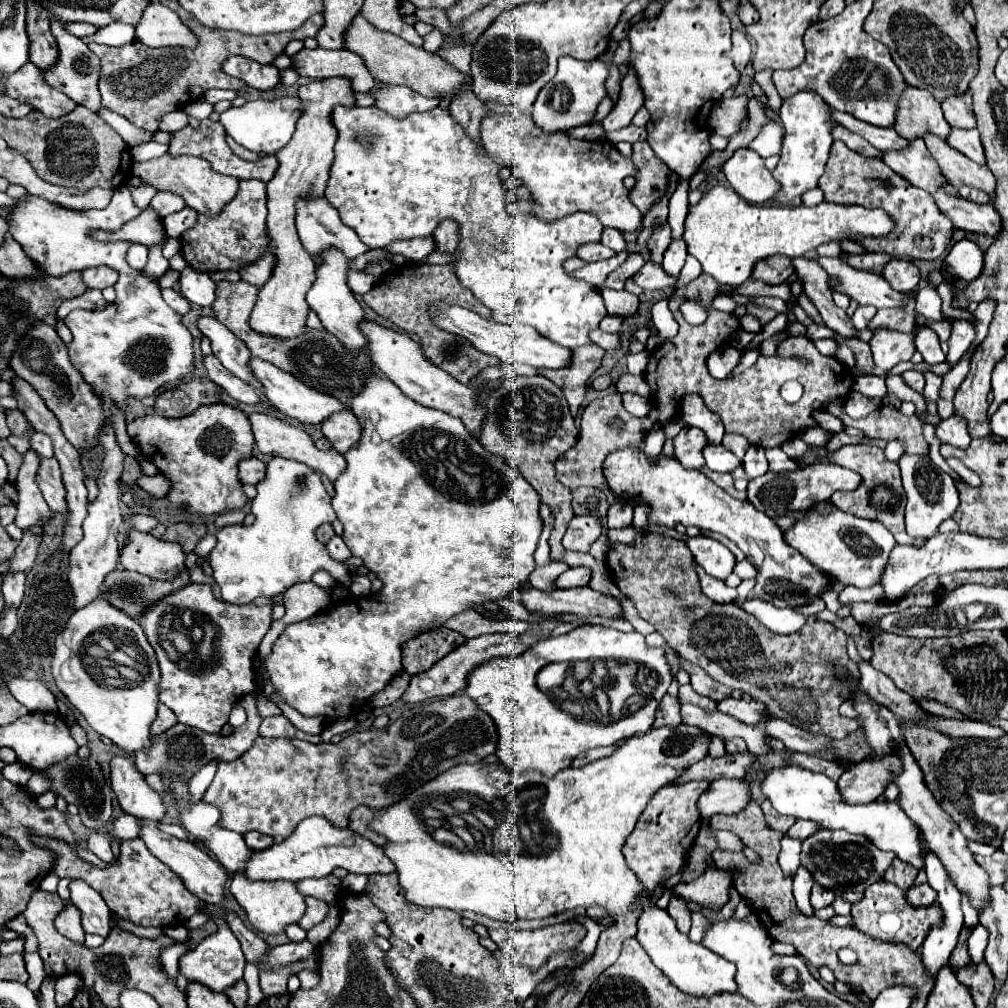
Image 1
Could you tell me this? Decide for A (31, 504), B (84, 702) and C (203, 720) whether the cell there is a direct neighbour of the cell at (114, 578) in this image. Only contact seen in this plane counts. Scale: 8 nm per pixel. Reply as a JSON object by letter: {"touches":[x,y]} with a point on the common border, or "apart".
{"A":"apart","B":{"touches":[117,607]},"C":{"touches":[159,598]}}

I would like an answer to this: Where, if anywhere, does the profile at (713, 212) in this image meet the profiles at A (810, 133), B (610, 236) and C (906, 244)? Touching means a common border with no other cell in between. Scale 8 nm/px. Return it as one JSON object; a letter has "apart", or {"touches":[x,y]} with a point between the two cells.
{"A":{"touches":[786,205]},"B":"apart","C":{"touches":[867,208]}}

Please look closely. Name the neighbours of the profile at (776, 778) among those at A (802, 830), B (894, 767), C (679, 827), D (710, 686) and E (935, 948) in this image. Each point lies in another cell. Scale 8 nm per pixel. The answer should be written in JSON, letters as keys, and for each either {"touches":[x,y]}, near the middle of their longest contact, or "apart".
{"A":{"touches":[810,821]},"B":{"touches":[847,800]},"C":"apart","D":"apart","E":{"touches":[925,860]}}

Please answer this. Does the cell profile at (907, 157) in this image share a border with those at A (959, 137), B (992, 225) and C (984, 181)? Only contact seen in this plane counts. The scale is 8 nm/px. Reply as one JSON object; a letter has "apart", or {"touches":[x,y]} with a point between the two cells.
{"A":"apart","B":{"touches":[945,191]},"C":{"touches":[938,165]}}

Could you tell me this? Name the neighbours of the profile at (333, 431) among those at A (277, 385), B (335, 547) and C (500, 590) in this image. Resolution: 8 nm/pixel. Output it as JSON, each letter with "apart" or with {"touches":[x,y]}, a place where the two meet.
{"A":{"touches":[333,414]},"B":"apart","C":{"touches":[360,430]}}

